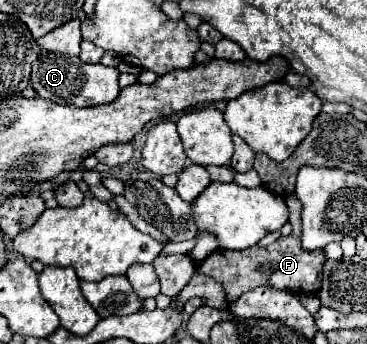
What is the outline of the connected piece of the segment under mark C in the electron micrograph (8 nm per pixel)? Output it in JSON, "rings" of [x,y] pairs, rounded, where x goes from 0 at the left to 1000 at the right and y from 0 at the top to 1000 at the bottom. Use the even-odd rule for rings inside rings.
{"rings":[[[109,151],[104,174],[87,186],[82,250],[104,267],[104,279],[153,297],[153,302],[196,302],[196,308],[267,308],[305,297],[322,267],[322,203],[283,186],[240,186],[213,163],[174,163],[158,151]]]}

